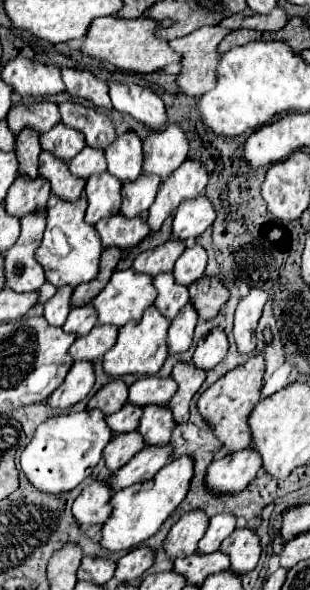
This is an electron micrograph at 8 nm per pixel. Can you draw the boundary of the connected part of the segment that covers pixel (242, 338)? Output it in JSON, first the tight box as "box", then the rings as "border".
{"box":[235,287,267,353],"border":[[[253,287],[247,297],[243,297],[235,311],[235,341],[239,353],[253,353],[255,351],[255,327],[261,317],[263,305],[267,301],[267,293],[259,287]]]}

